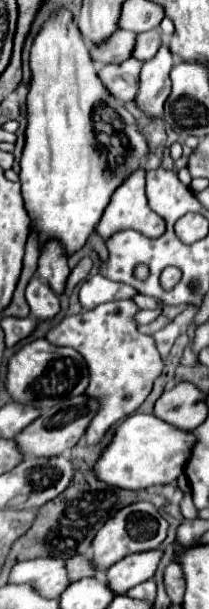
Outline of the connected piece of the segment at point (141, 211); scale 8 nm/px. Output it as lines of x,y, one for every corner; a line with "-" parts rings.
140,167
114,191
102,219
96,227
100,237
106,241
112,233
122,229
140,229
144,227
146,237
158,237
164,233
166,223
148,207
144,195
144,169

